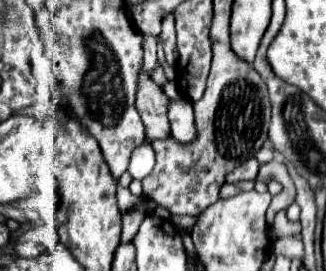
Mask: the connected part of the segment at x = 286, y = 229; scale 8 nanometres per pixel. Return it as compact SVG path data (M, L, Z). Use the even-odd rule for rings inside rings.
M283 209L283 211L279 211L279 213L275 215L273 227L275 227L275 231L277 231L277 235L279 235L279 237L283 237L283 235L291 235L291 233L297 233L297 231L301 231L301 225L299 225L299 221L291 223L291 221L287 219L287 215L285 215L285 209Z

